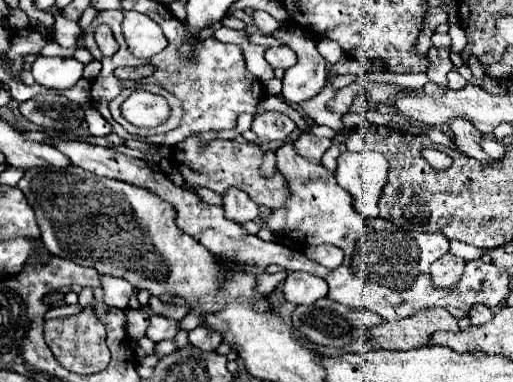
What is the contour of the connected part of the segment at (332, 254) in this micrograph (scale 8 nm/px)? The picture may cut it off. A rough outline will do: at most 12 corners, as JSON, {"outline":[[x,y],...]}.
{"outline":[[332,245],[306,247],[308,259],[336,269],[344,251]]}

